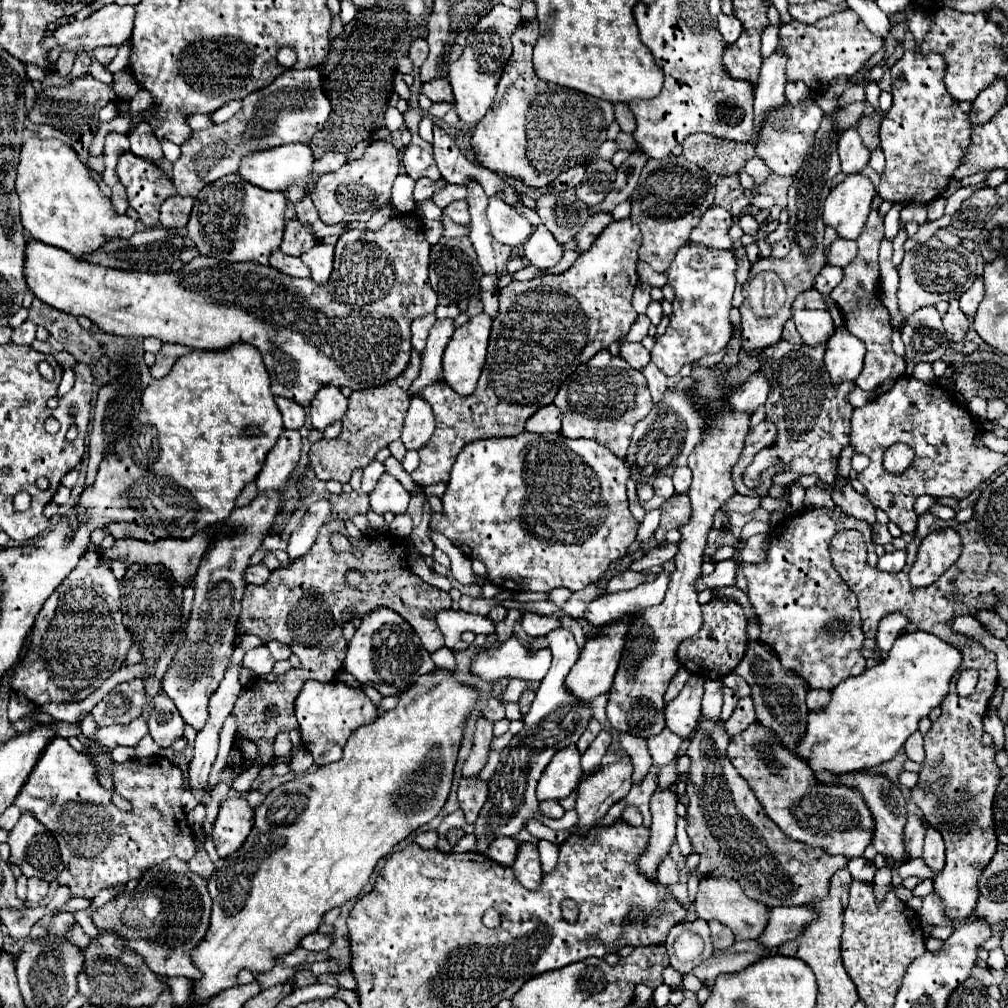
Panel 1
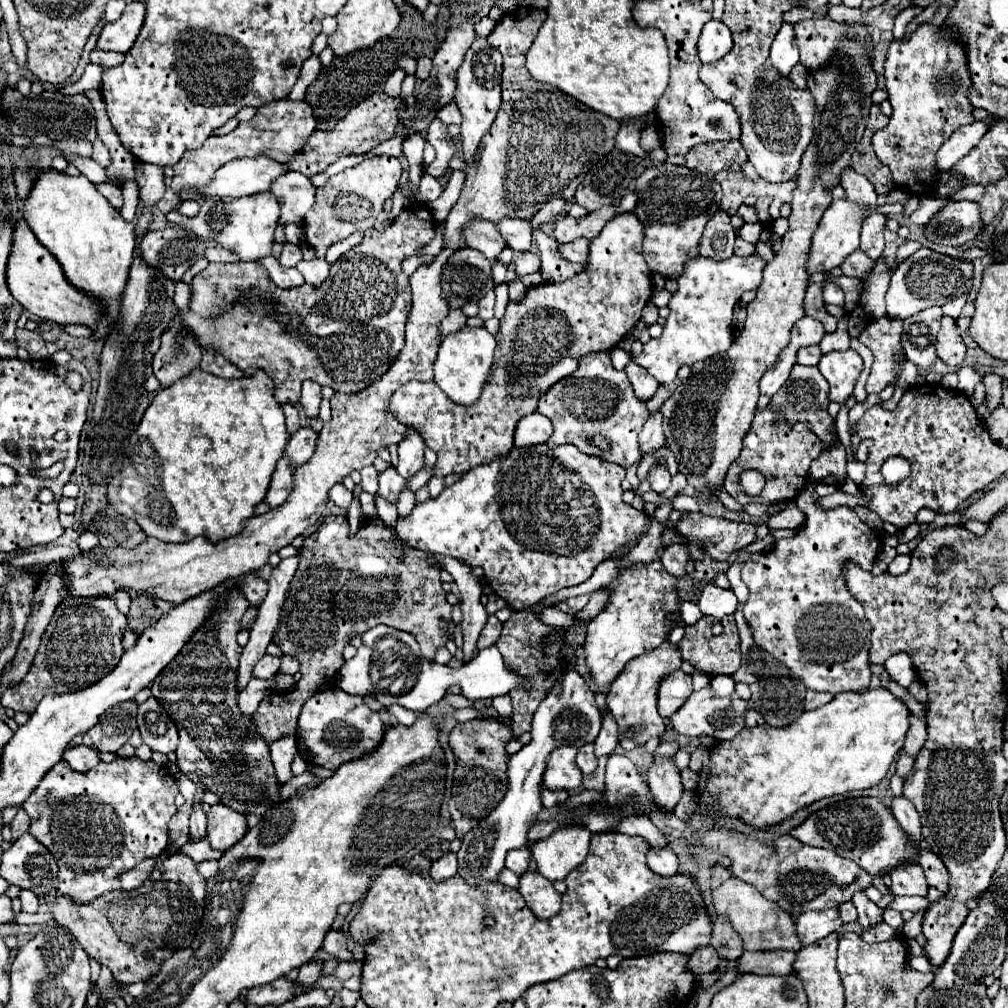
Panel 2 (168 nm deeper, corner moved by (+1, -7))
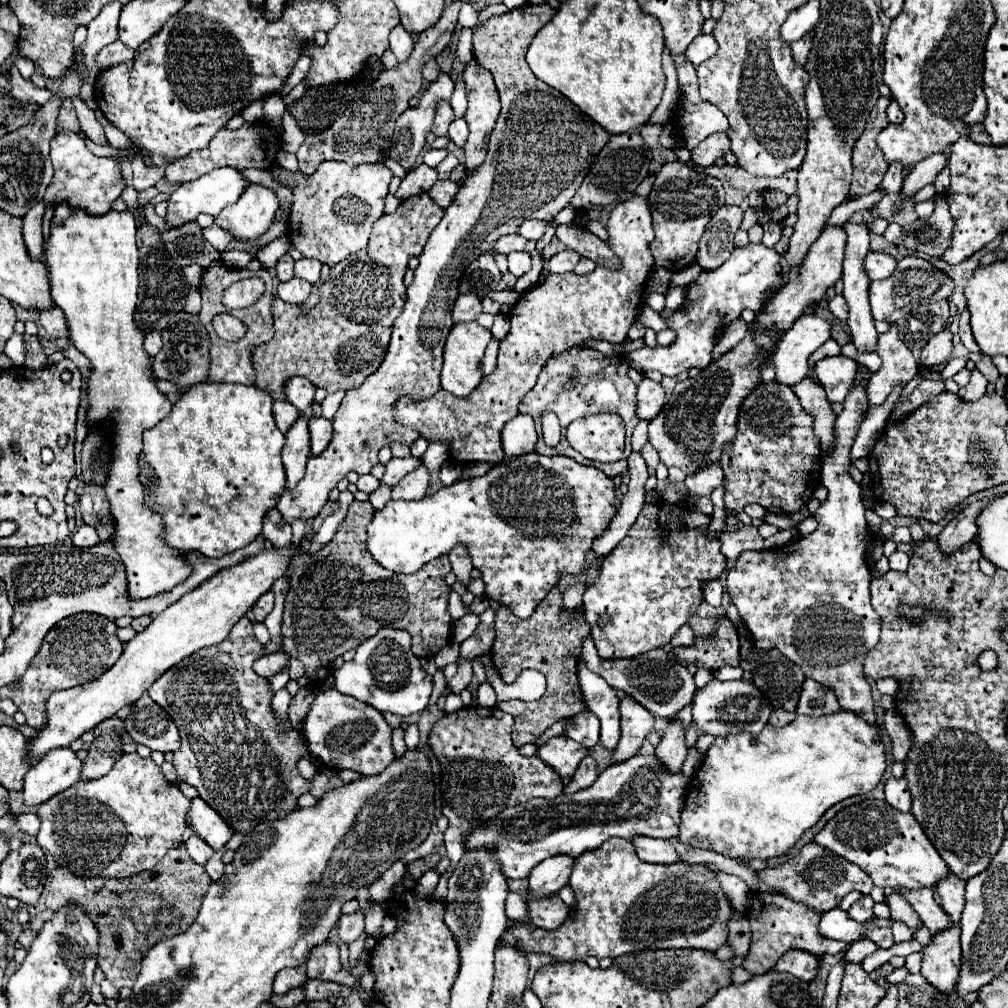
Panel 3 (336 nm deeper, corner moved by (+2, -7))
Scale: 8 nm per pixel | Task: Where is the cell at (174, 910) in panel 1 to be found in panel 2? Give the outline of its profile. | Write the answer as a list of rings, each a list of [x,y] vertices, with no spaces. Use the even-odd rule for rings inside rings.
[[[175,851],[153,869],[151,879],[147,879],[141,887],[131,891],[125,889],[109,891],[97,897],[97,901],[85,905],[75,905],[71,897],[55,897],[51,913],[55,923],[67,927],[91,959],[111,969],[117,983],[131,985],[137,981],[145,981],[147,977],[157,973],[161,963],[167,957],[171,957],[173,951],[191,945],[195,933],[201,927],[203,907],[205,907],[205,879],[201,877],[201,873],[197,873],[197,865],[193,863],[191,857],[187,857],[181,851]]]

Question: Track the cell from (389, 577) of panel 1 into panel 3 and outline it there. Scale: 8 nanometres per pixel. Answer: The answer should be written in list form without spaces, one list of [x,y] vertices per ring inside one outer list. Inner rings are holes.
[[[354,501],[330,543],[314,555],[298,549],[292,557],[282,637],[296,643],[296,659],[304,663],[306,677],[316,685],[330,677],[334,657],[358,647],[384,627],[410,631],[412,653],[420,659],[434,657],[450,641],[450,587],[444,583],[444,577],[450,573],[448,555],[430,561],[412,575],[396,575],[384,569],[366,549],[366,527],[374,513],[368,501]]]

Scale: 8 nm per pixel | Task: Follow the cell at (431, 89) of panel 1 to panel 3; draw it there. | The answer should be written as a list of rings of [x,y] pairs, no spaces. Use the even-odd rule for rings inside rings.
[[[456,117],[456,119],[450,123],[448,137],[450,137],[452,143],[456,143],[458,147],[464,145],[464,141],[466,141],[466,137],[468,137],[468,125],[466,125],[464,117]]]

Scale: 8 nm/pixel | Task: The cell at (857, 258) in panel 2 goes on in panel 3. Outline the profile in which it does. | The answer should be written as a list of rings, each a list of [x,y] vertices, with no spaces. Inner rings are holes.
[[[868,251],[866,257],[864,257],[864,269],[866,269],[870,281],[890,277],[894,267],[896,267],[896,259],[892,255],[888,255],[888,253]]]

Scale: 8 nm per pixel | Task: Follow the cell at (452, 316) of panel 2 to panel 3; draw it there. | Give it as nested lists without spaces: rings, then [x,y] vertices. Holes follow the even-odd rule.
[[[472,293],[468,295],[458,295],[454,309],[452,309],[452,321],[454,323],[464,323],[464,321],[474,321],[482,313],[480,299]]]

